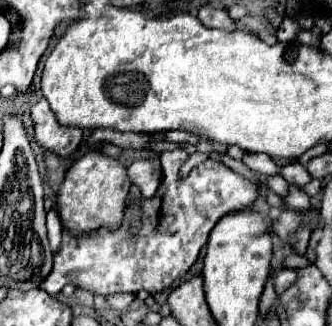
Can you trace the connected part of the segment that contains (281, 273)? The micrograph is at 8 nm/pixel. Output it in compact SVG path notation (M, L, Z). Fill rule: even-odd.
M288 268L272 270L272 278L274 278L274 290L276 290L276 294L282 294L288 286L294 284L296 270L288 270Z

